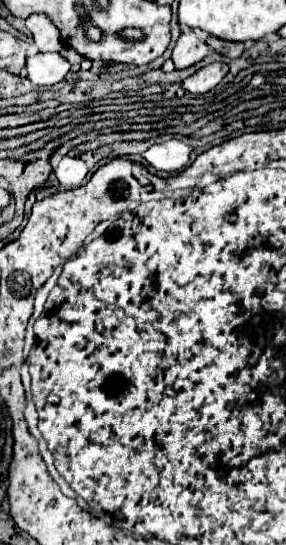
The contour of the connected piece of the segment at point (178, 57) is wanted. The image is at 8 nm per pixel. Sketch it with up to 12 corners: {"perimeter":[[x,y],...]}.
{"perimeter":[[182,32],[172,50],[176,70],[206,58],[210,48]]}

